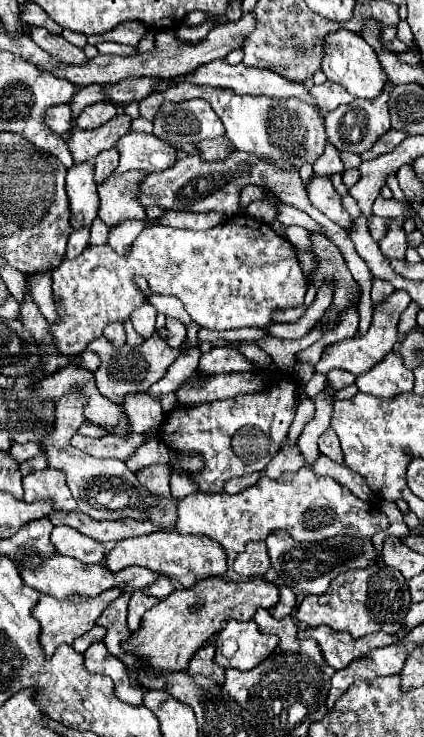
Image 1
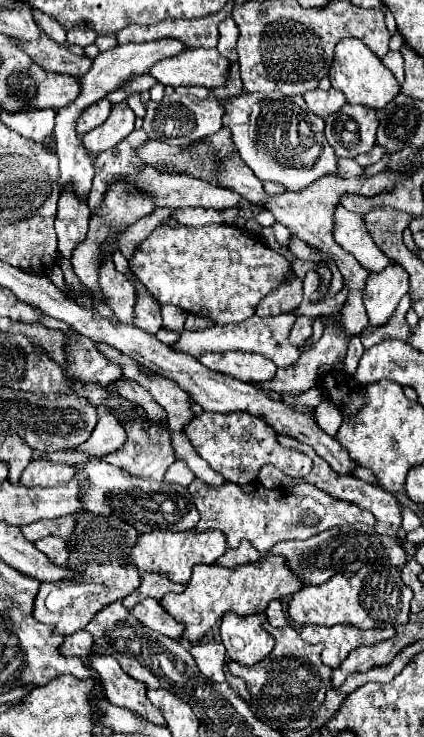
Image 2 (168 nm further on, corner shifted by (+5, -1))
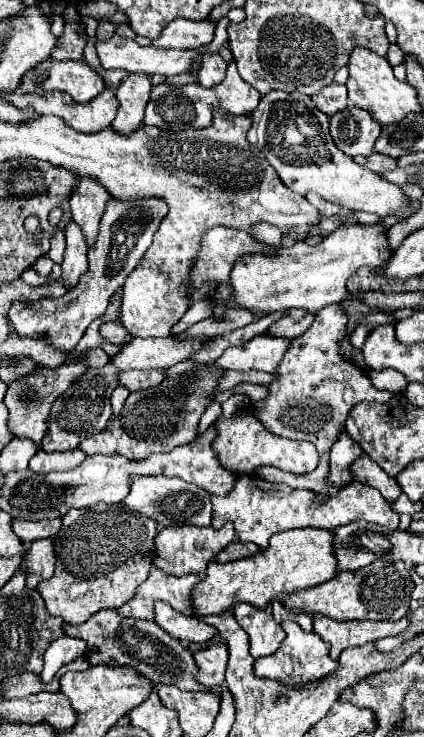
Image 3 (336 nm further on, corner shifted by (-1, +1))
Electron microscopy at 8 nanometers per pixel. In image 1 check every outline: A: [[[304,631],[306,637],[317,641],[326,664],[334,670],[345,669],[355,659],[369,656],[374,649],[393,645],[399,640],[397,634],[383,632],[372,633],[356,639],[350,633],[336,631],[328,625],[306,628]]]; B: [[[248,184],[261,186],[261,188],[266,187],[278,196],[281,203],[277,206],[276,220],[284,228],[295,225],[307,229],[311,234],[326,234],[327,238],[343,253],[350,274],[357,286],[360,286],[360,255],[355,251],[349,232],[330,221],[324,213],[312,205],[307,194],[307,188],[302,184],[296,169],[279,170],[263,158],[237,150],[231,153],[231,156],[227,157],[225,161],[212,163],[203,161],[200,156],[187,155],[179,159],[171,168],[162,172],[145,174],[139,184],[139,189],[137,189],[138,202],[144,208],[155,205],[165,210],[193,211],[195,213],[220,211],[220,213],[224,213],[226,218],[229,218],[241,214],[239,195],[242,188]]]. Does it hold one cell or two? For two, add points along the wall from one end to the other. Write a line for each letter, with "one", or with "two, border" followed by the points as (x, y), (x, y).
A: one
B: two, border (281, 202), (291, 204), (306, 212), (326, 233)

